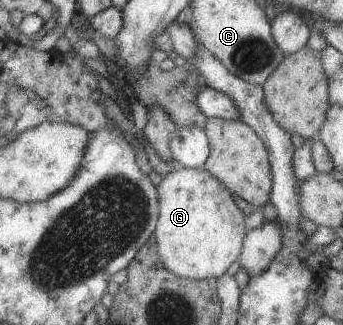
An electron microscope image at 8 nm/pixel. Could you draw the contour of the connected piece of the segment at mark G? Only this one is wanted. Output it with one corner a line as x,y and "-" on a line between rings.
170,169
155,186
159,214
153,237
162,265
174,275
191,280
217,278
238,261
247,228
244,214
218,179
203,170

